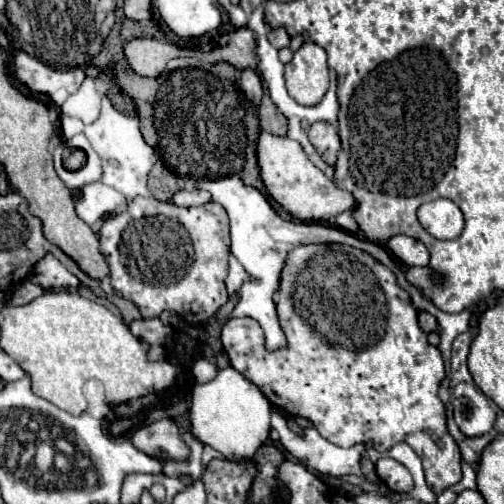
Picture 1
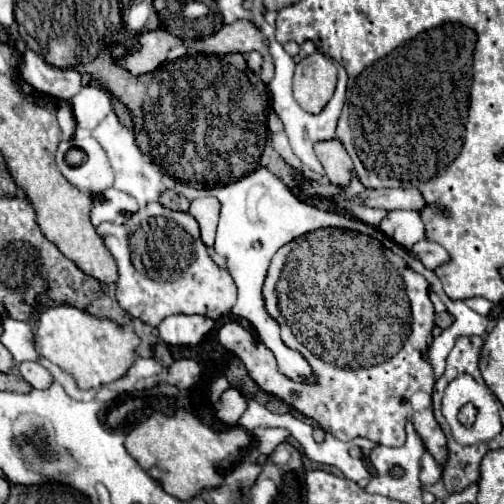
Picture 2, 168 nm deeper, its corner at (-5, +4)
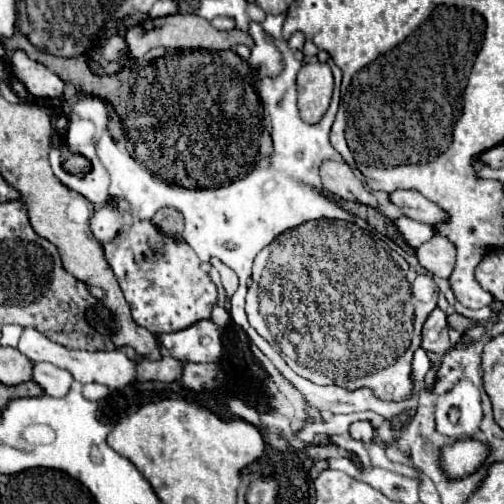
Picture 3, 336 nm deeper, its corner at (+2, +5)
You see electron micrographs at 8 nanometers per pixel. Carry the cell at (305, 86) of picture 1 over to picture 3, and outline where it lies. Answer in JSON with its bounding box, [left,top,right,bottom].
[297,64,333,124]

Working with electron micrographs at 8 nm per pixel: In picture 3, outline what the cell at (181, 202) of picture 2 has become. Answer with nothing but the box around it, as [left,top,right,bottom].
[153,208,183,240]

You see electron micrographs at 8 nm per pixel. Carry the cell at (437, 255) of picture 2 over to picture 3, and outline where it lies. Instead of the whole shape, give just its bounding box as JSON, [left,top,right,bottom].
[415,234,455,278]

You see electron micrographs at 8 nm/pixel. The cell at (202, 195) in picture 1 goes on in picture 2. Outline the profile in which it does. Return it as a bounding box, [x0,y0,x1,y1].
[188,197,220,249]

